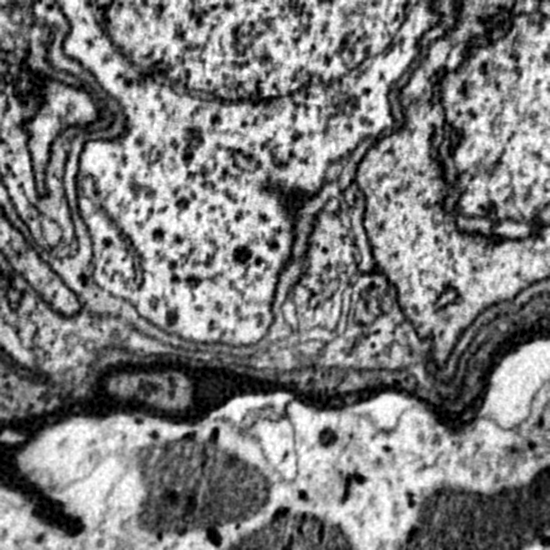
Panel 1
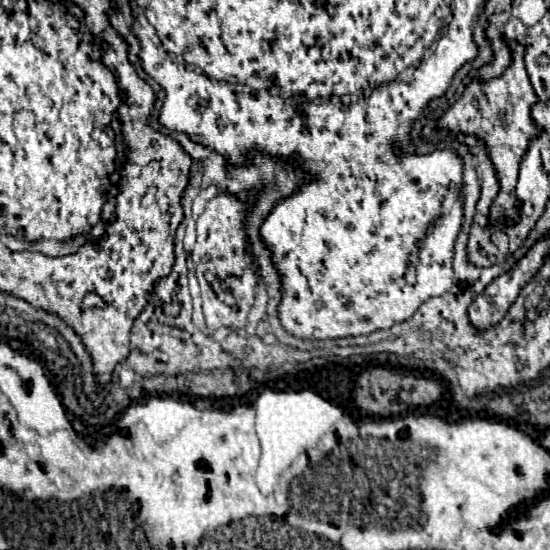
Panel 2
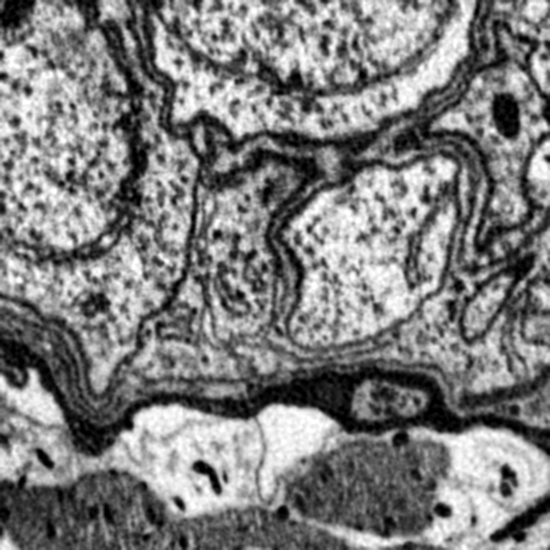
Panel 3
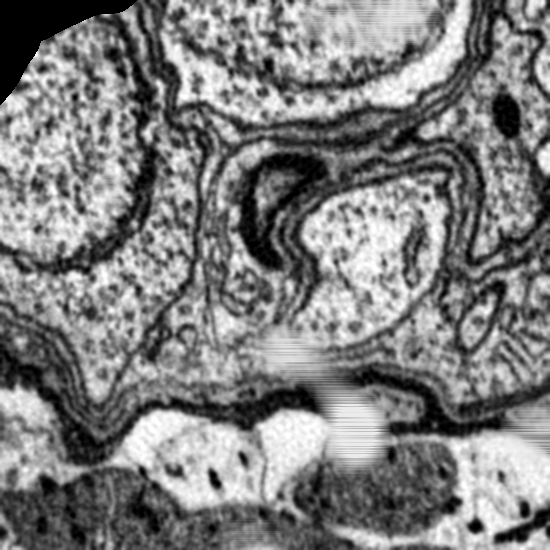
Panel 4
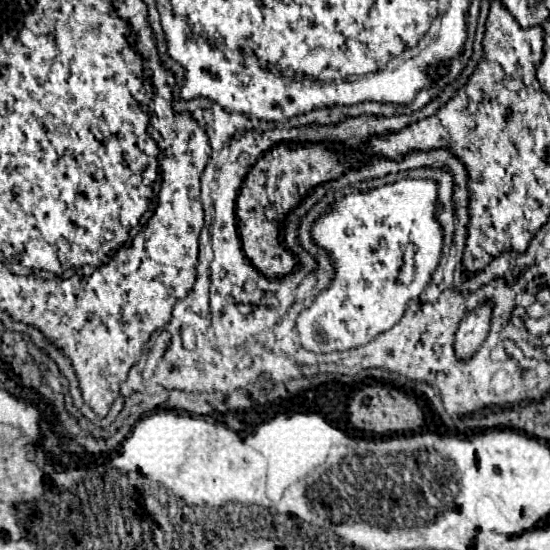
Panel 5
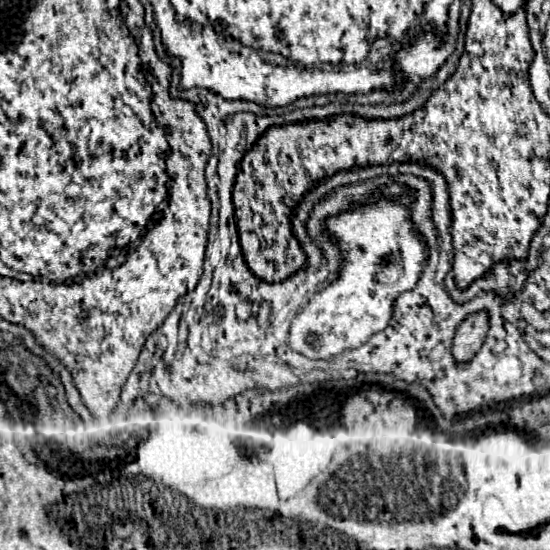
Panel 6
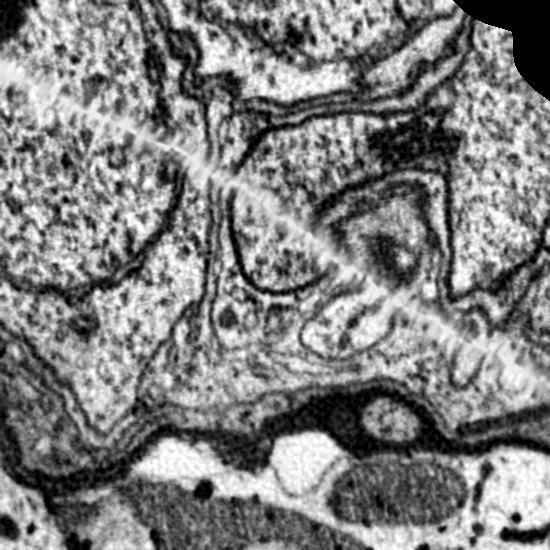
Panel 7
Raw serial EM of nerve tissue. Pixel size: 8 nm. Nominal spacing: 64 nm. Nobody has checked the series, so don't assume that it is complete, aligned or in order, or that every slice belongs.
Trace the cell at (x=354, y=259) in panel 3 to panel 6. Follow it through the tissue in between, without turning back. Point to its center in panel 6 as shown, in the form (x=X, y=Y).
(x=340, y=320)

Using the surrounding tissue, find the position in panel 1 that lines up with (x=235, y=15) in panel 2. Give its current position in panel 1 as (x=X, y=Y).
(x=311, y=8)

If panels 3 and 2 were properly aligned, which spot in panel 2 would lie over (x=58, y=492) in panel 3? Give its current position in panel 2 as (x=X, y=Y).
(x=59, y=503)

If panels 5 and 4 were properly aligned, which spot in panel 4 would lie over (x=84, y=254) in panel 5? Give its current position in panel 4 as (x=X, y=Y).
(x=84, y=254)

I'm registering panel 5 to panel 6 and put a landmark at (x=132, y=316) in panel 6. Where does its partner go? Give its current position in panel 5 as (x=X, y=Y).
(x=135, y=319)

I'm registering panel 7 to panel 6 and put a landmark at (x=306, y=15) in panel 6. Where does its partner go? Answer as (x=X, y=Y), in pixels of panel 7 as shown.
(x=311, y=19)

